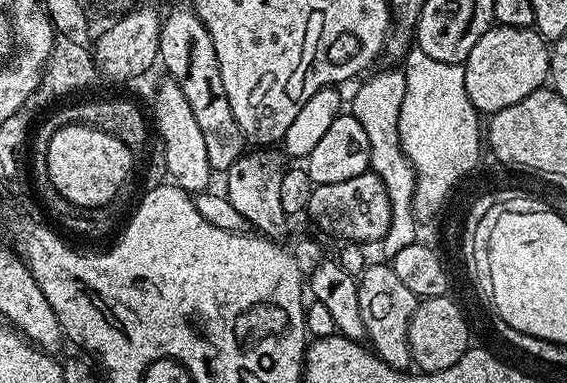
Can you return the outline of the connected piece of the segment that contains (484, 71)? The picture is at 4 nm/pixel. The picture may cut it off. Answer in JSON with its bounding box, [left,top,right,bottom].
[463,25,551,117]

